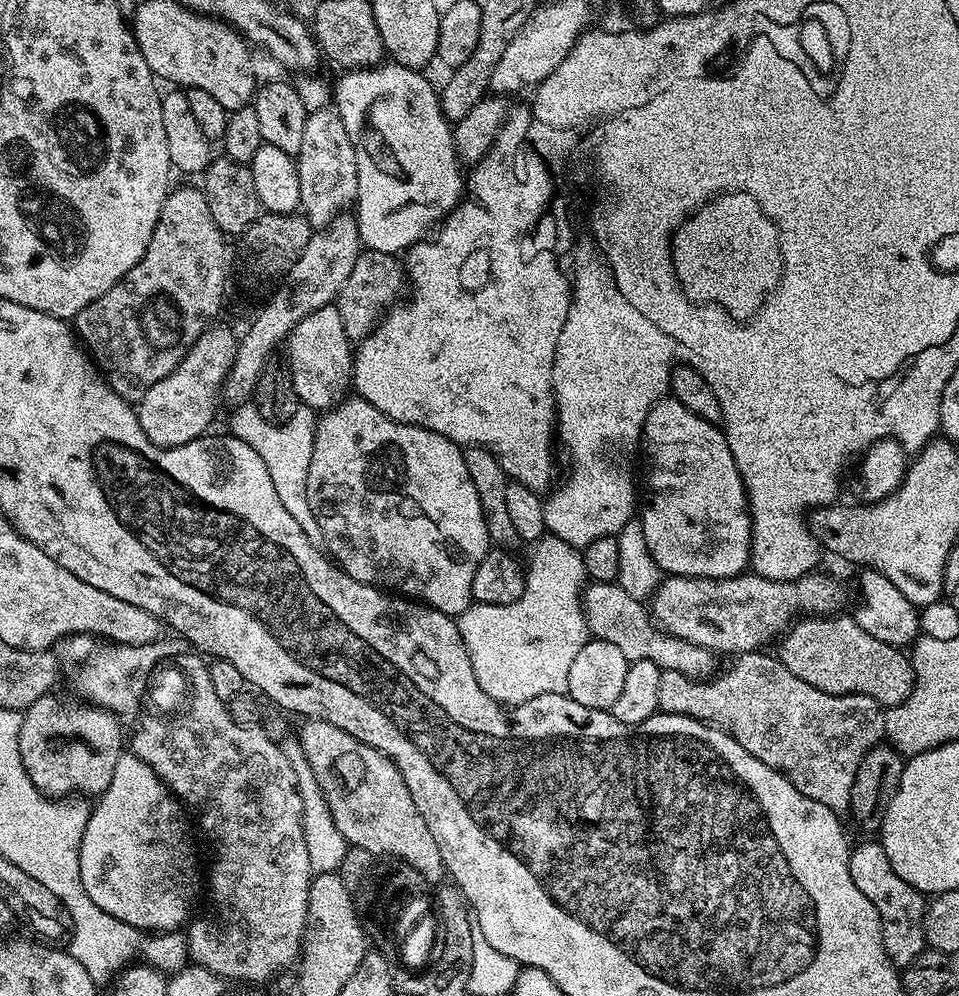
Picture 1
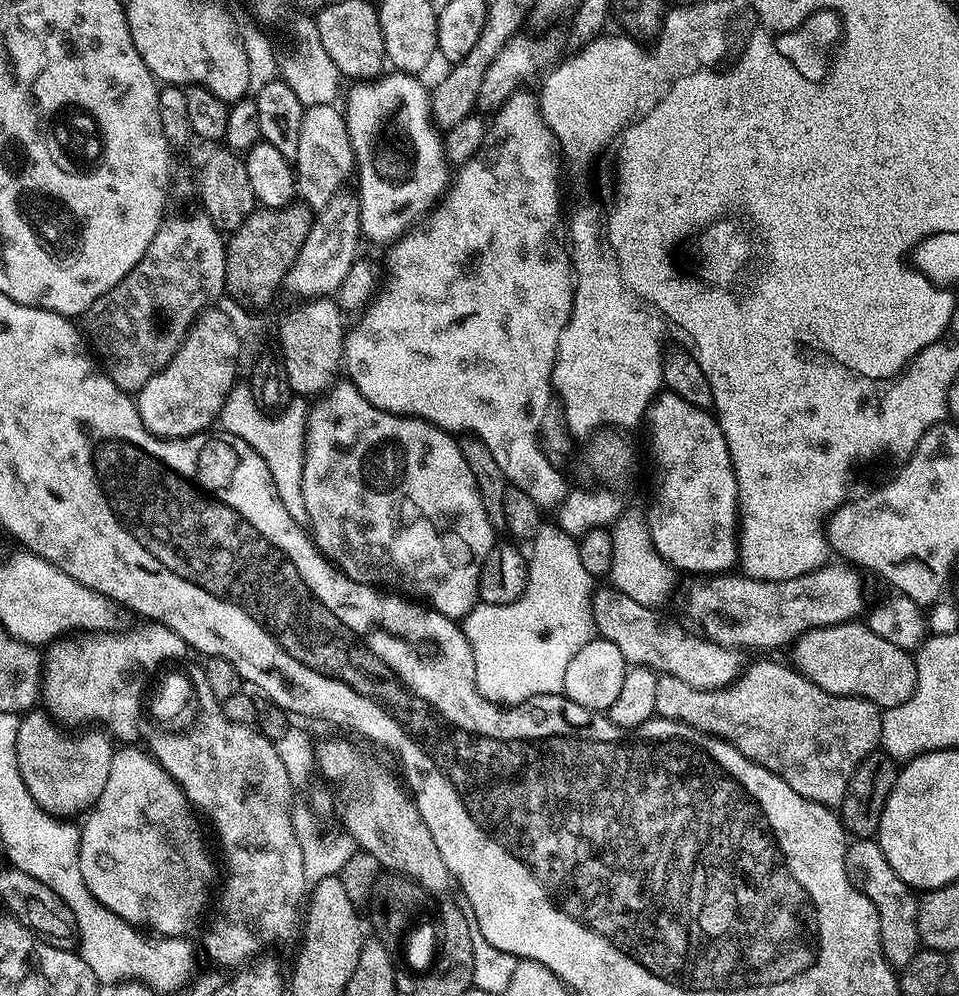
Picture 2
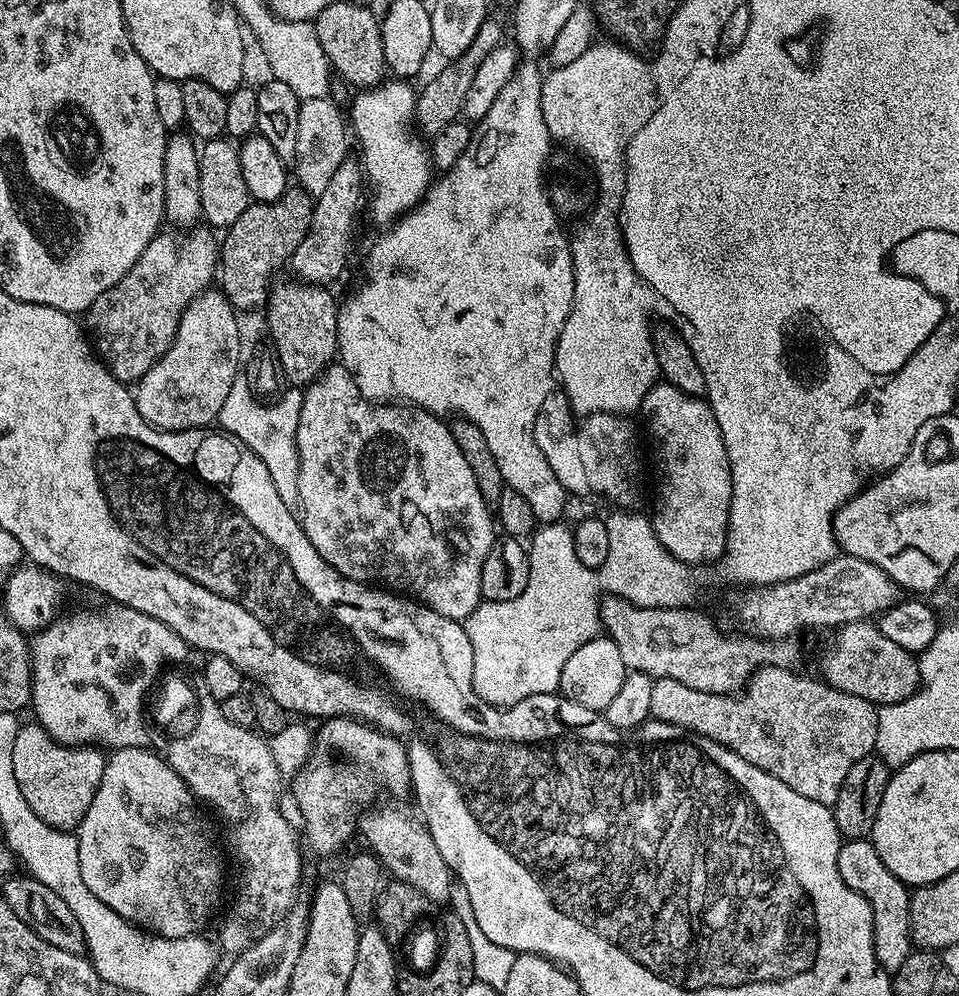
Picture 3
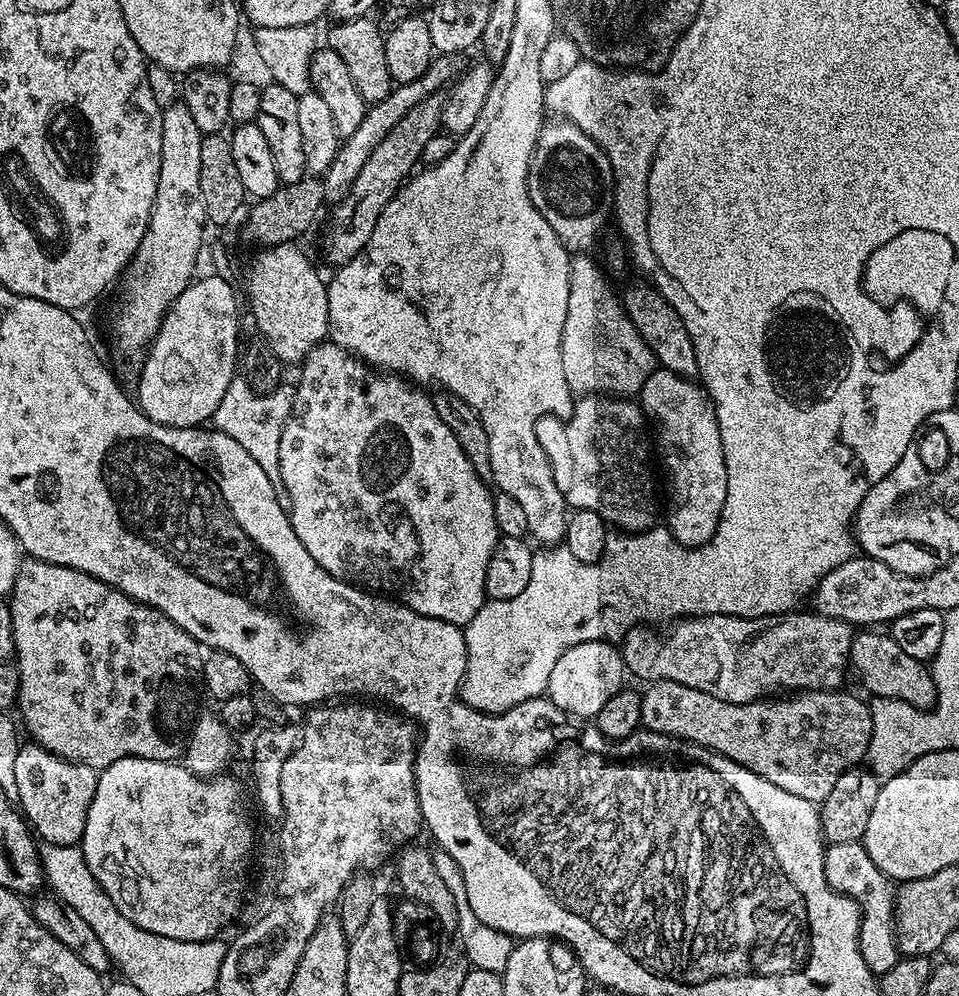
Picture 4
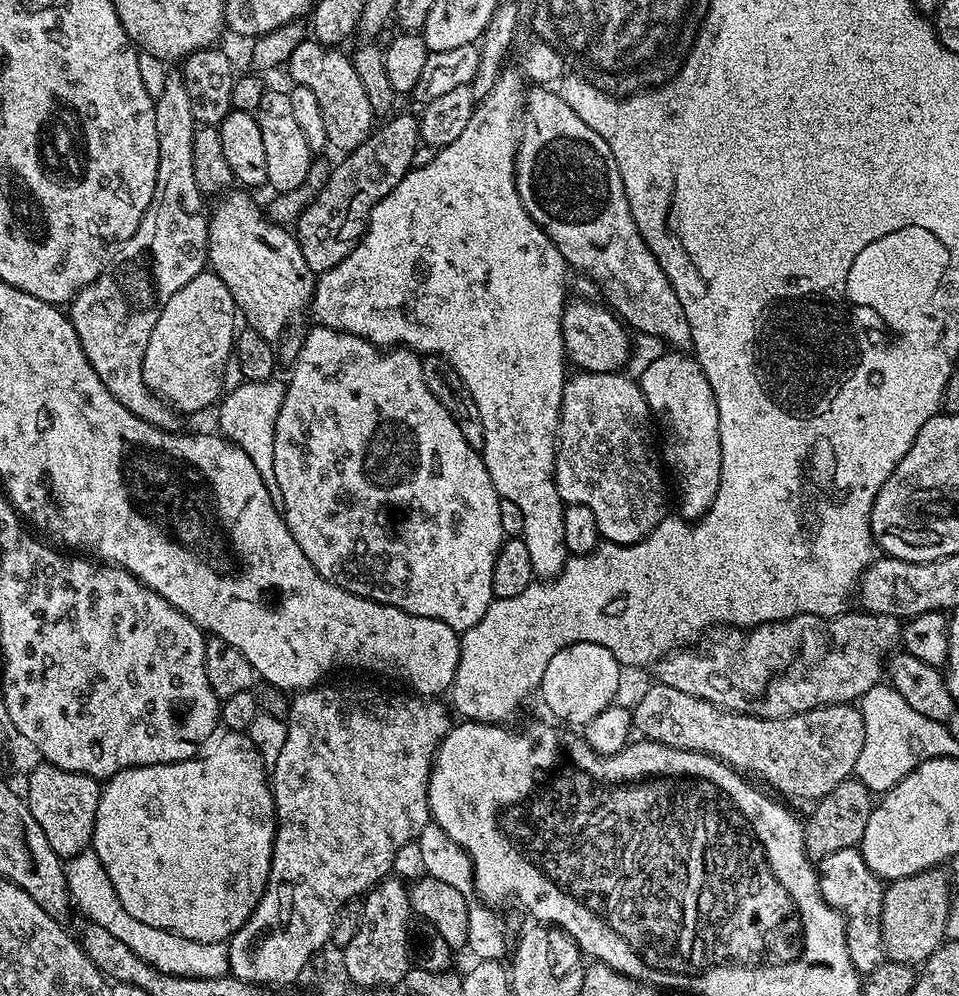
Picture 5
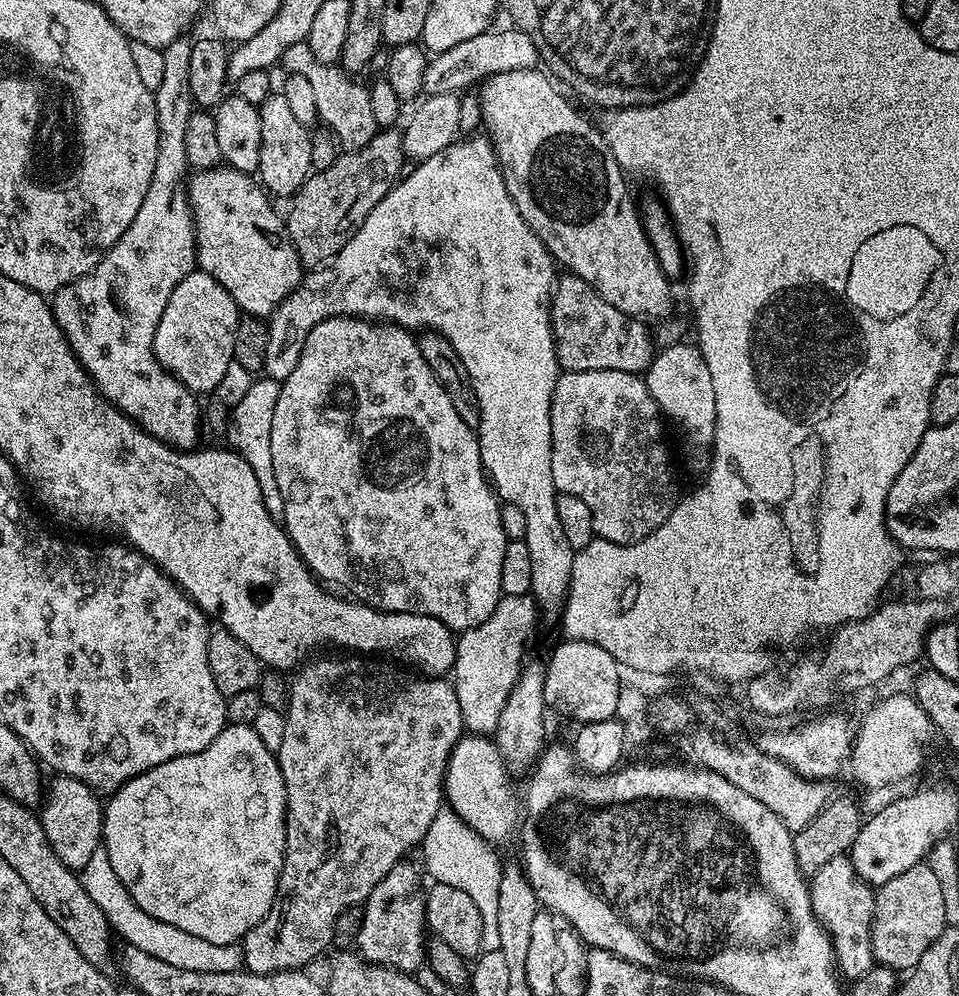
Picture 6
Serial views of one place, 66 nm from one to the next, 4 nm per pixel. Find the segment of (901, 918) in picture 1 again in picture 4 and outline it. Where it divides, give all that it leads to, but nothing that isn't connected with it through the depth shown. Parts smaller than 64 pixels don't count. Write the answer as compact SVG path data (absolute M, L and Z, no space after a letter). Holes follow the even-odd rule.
M838 842L828 844L824 849L824 865L826 880L834 891L841 892L854 900L862 909L860 918L860 949L862 958L866 958L866 966L877 977L884 976L890 966L894 966L902 958L900 948L896 945L896 889L897 885L889 880L887 874L874 866L874 858L866 854L863 843Z

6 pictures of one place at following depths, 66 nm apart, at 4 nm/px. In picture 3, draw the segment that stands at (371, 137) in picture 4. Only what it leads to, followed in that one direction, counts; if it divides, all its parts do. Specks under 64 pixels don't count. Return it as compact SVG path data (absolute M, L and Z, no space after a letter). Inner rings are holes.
M354 158L346 159L338 166L337 173L330 180L320 197L315 199L313 218L306 237L291 256L290 267L301 281L330 284L342 272L347 260L356 212L360 196L364 191L363 169Z

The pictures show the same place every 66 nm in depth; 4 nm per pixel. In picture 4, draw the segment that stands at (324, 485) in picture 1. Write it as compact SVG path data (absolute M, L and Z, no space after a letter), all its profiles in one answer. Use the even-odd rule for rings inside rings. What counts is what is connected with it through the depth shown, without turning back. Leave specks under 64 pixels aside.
M335 342L319 344L299 365L298 371L300 371L300 381L295 381L294 384L296 393L290 418L286 418L286 426L282 430L282 442L278 444L280 466L278 478L281 483L284 482L283 493L285 490L288 494L286 504L290 509L294 534L298 534L298 542L302 542L310 558L314 558L314 562L318 562L318 566L322 566L322 570L326 570L326 574L330 574L336 580L345 580L347 584L354 584L369 593L391 598L405 604L420 616L438 618L442 622L450 622L457 626L469 624L474 614L478 614L481 606L486 602L484 595L486 566L490 566L490 554L494 554L494 546L498 539L494 522L493 493L488 492L489 485L476 473L474 466L470 466L470 458L466 458L462 446L458 446L458 438L454 438L450 426L446 426L446 422L438 418L433 397L431 395L428 397L423 387L409 382L399 374L377 374L370 370L369 365L364 361ZM376 428L378 428L378 444L372 444L370 450L366 452L366 458L362 458L364 446Z

